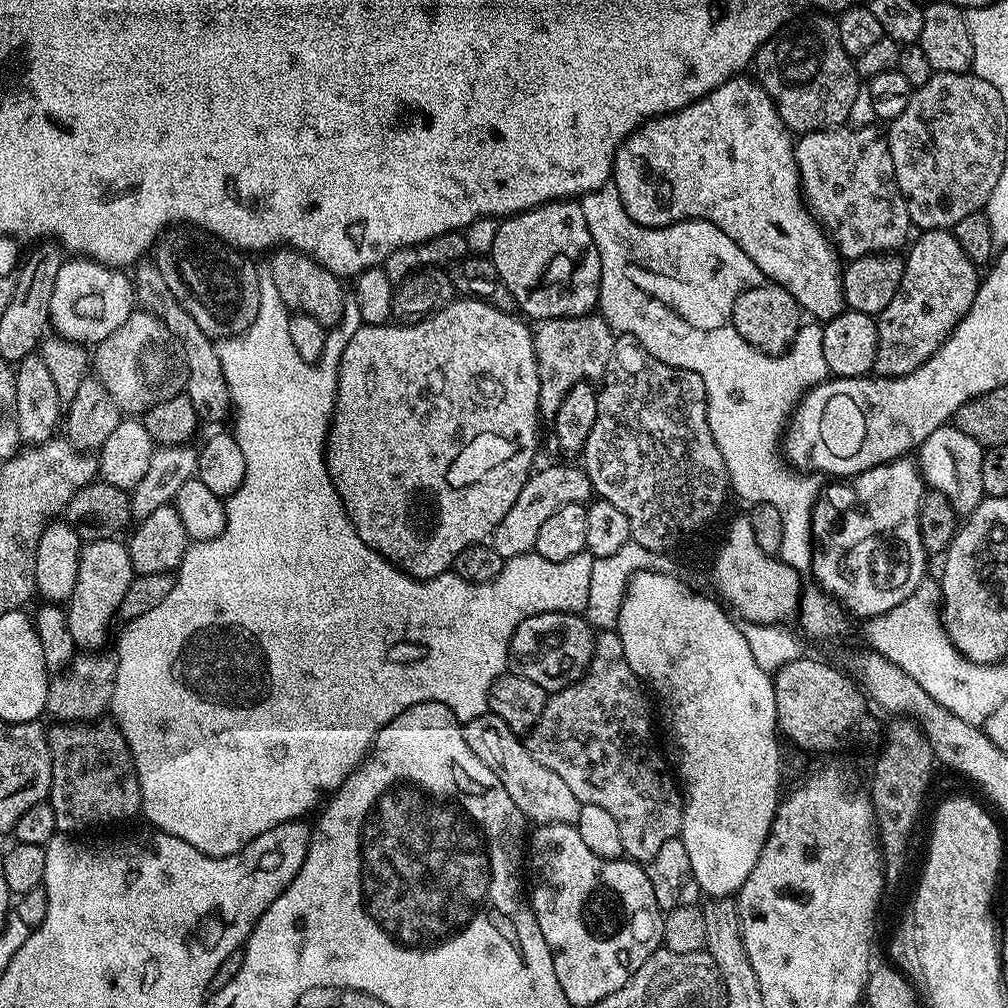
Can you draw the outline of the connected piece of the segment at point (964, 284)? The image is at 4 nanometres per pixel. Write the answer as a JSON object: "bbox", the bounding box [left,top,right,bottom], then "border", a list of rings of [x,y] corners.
{"bbox":[875,228,980,376],"border":[[[929,228],[921,231],[919,235],[916,241],[911,241],[912,249],[911,244],[907,249],[902,282],[897,286],[894,298],[890,298],[886,310],[881,312],[876,320],[878,354],[875,371],[882,376],[905,376],[926,363],[943,346],[960,319],[970,310],[976,291],[980,289],[978,266],[968,257],[966,250],[958,246],[955,231],[947,228]]]}

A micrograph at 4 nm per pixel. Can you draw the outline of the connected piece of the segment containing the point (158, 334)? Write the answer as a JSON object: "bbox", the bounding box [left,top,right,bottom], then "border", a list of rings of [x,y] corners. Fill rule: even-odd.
{"bbox":[90,310,186,414],"border":[[[134,310],[126,318],[126,322],[122,322],[122,326],[118,326],[118,330],[110,334],[110,338],[95,345],[90,360],[95,379],[106,386],[114,402],[125,413],[143,414],[158,402],[166,402],[181,395],[186,380],[178,364],[176,369],[176,364],[172,361],[168,343],[170,344],[168,330],[156,313]]]}

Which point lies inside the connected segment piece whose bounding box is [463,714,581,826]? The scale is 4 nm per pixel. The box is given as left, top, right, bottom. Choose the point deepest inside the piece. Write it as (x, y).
(542, 796)

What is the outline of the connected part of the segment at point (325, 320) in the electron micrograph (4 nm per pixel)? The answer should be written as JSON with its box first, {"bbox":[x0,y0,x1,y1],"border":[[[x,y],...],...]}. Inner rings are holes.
{"bbox":[266,247,346,326],"border":[[[277,247],[271,253],[272,261],[267,261],[266,266],[274,278],[274,286],[278,290],[278,298],[282,298],[285,309],[293,313],[301,312],[314,322],[325,326],[339,324],[344,316],[344,302],[346,293],[342,285],[341,277],[326,270],[317,260],[312,260],[305,252],[299,252],[297,248]]]}

